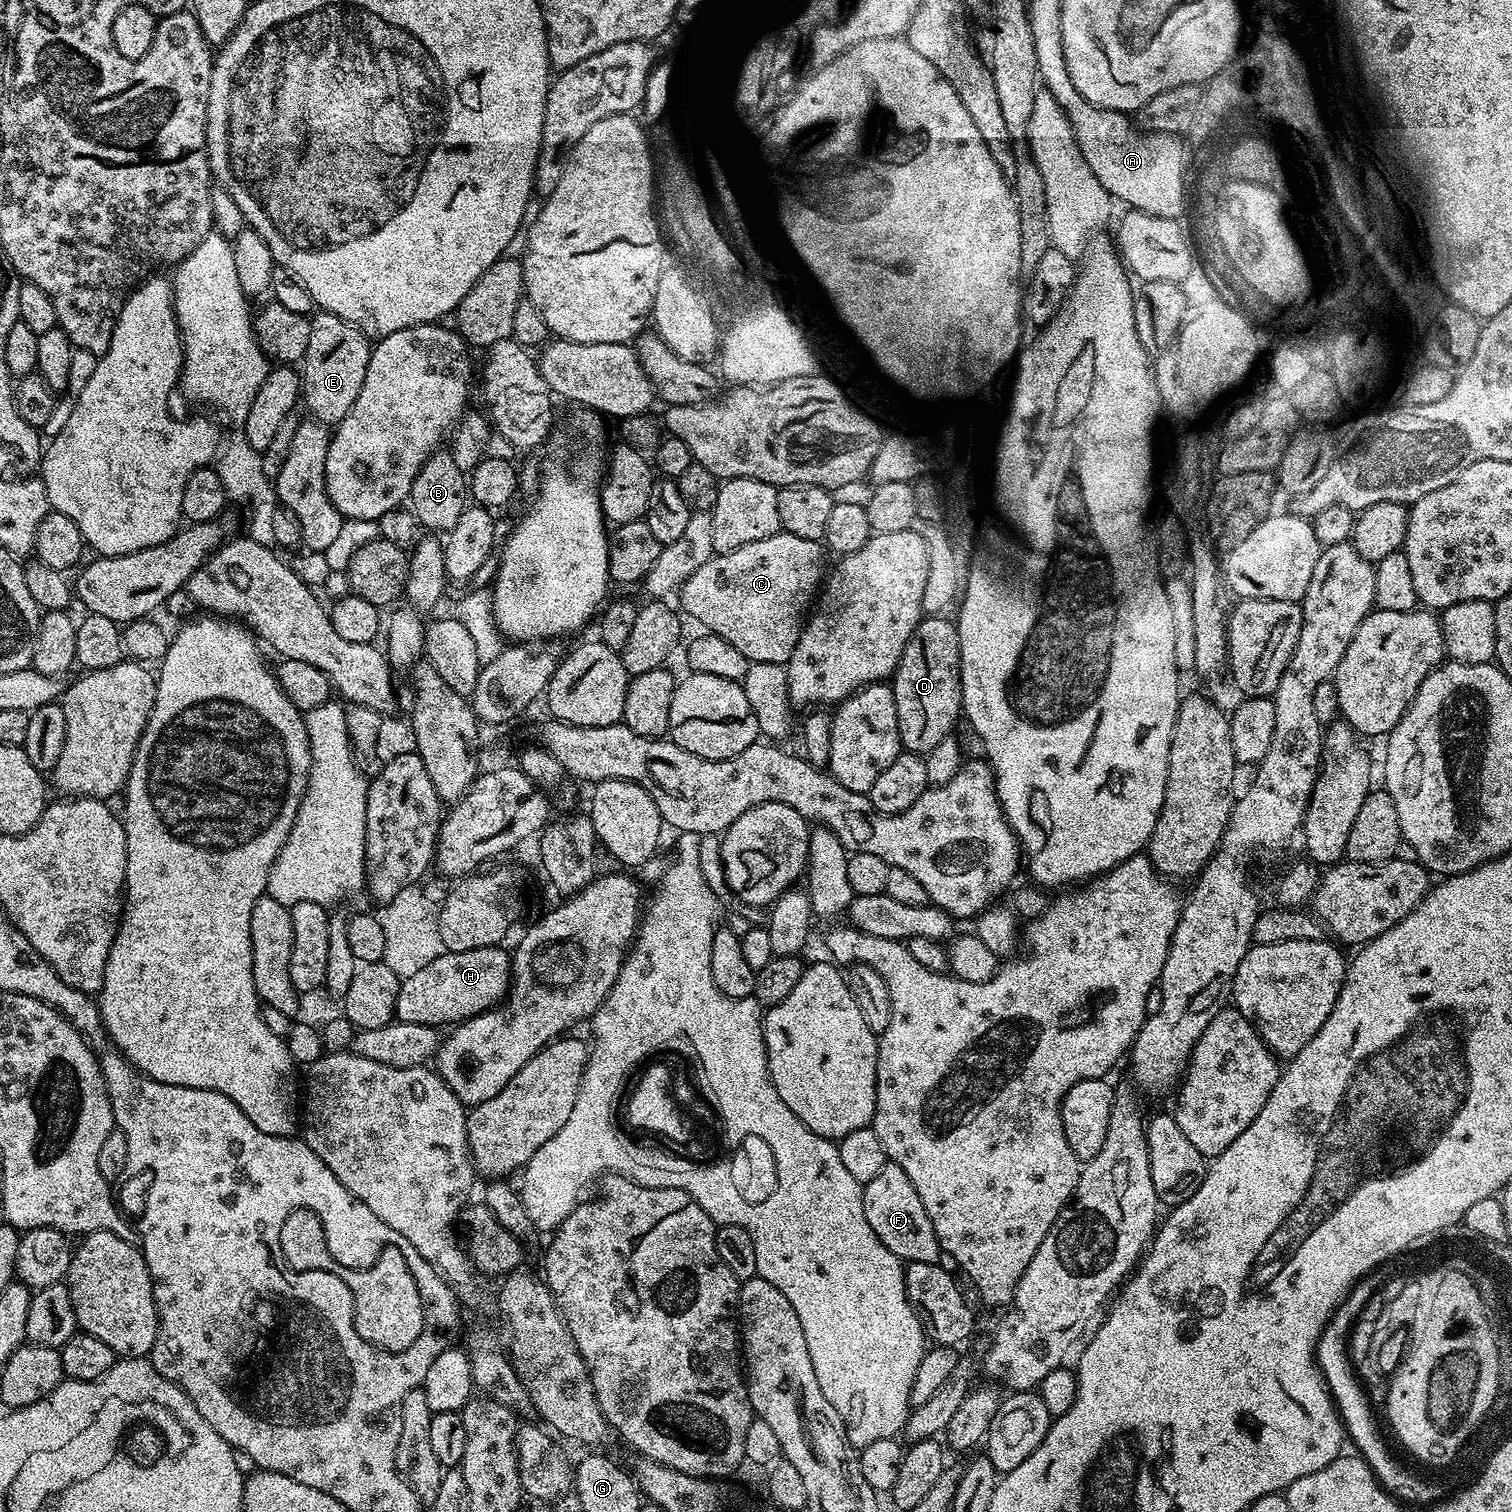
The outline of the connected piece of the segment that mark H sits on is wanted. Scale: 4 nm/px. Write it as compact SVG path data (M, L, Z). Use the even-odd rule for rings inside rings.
M504 946L446 952L422 970L400 981L395 1019L402 1024L455 1026L472 1016L497 1007L508 995L512 975L509 949Z

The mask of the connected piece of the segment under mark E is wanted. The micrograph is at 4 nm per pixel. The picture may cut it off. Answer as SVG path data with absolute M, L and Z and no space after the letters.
M317 311L310 321L310 340L302 359L302 404L312 411L309 412L311 419L325 426L335 426L350 414L350 406L354 406L354 398L358 398L362 382L366 382L366 366L370 362L373 345L360 329L329 312Z

